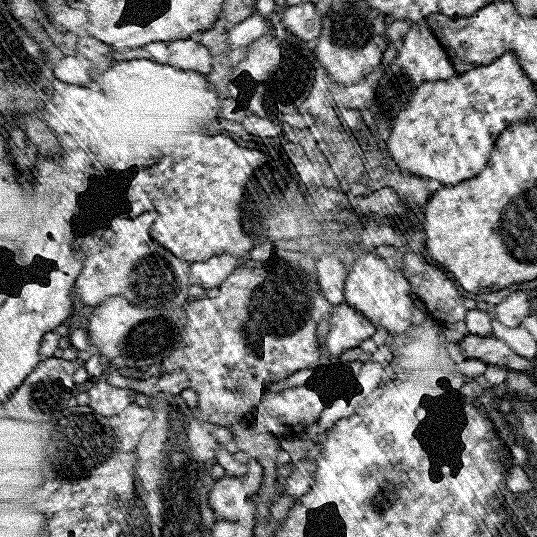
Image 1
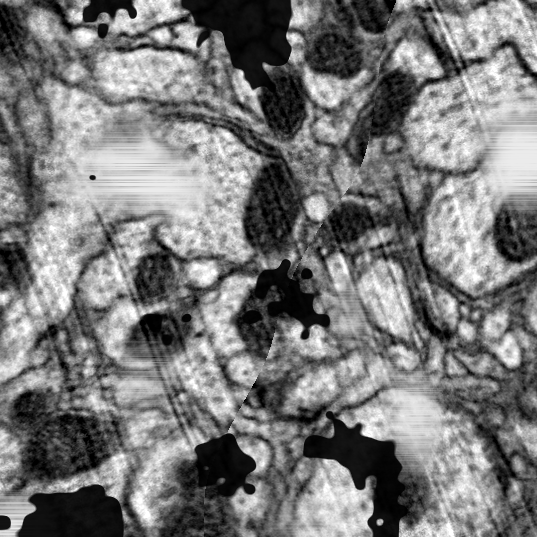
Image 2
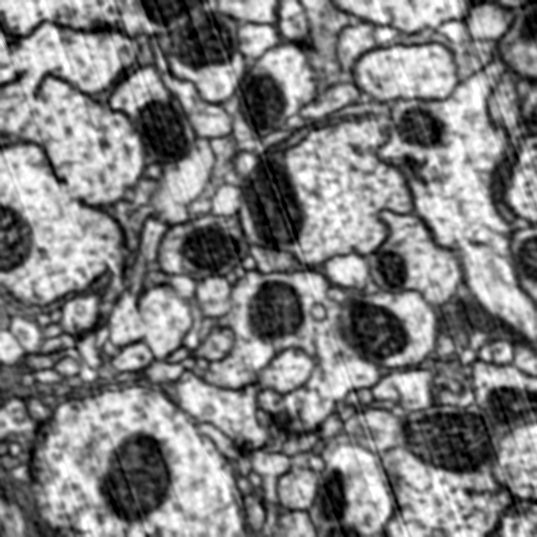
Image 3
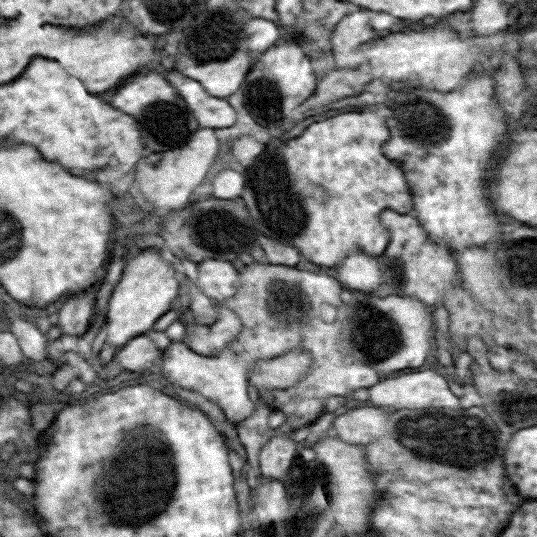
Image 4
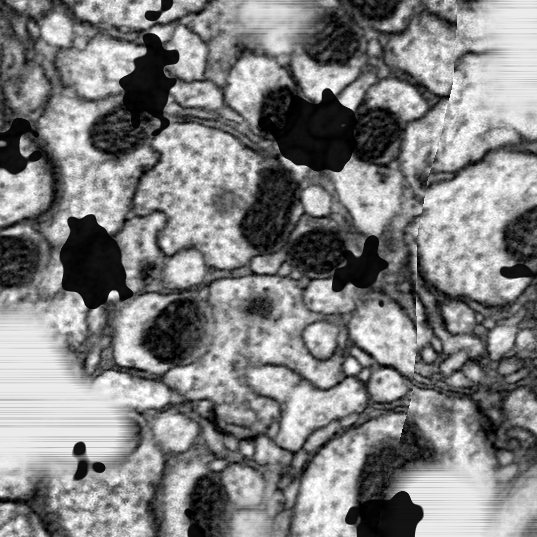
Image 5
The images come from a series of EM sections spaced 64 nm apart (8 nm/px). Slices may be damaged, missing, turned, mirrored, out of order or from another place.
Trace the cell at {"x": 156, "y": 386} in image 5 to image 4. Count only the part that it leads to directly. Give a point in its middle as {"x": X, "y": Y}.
{"x": 426, "y": 389}

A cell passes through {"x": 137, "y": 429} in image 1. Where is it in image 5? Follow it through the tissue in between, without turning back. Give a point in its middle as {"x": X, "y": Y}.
{"x": 175, "y": 432}

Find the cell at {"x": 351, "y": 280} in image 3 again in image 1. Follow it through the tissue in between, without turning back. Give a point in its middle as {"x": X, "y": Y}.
{"x": 209, "y": 275}

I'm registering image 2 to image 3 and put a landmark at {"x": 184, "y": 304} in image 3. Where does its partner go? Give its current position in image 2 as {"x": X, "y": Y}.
{"x": 364, "y": 278}

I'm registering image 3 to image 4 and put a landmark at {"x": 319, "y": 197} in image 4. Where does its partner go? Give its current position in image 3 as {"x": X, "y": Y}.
{"x": 313, "y": 203}

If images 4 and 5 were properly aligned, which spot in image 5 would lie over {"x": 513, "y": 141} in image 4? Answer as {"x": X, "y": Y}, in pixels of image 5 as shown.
{"x": 28, "y": 147}

